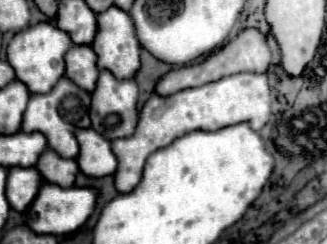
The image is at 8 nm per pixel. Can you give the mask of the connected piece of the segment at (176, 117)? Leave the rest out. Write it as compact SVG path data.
M234 74L230 78L222 78L218 82L210 82L206 86L198 86L198 88L188 88L188 90L182 90L182 92L166 96L166 98L152 94L148 98L148 102L142 106L136 132L130 138L118 138L118 140L112 142L112 152L118 158L118 170L114 174L116 190L118 192L134 190L136 184L140 182L140 178L142 178L142 168L144 168L146 158L152 152L156 152L158 148L172 144L176 138L186 136L188 132L194 132L194 130L214 132L214 130L220 130L220 128L226 128L226 126L242 124L242 122L248 122L250 128L258 132L258 130L264 128L264 124L268 124L268 118L270 118L270 86L268 86L268 80L266 80L266 74Z

